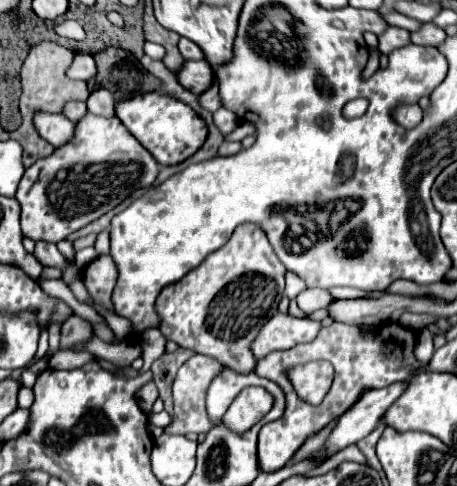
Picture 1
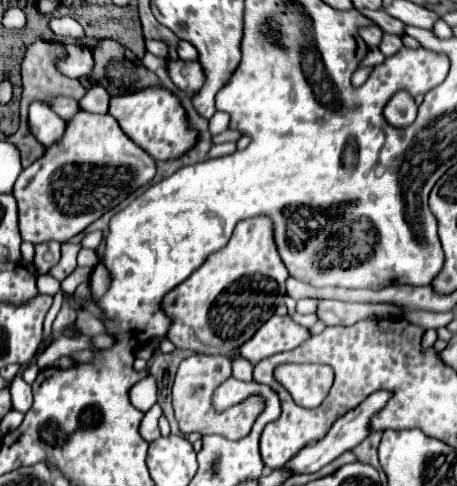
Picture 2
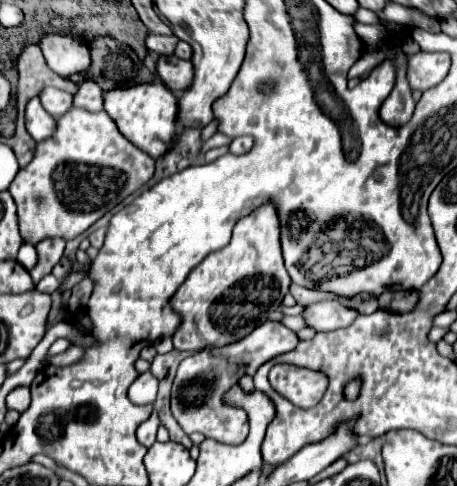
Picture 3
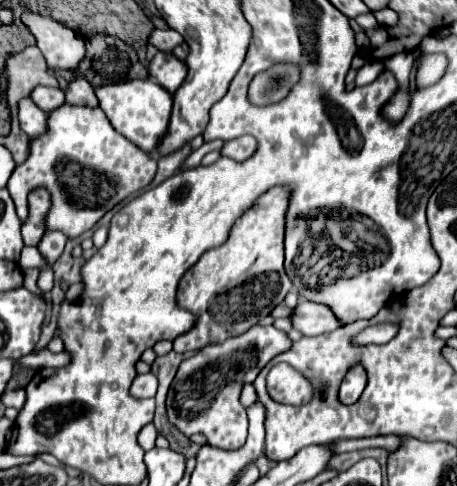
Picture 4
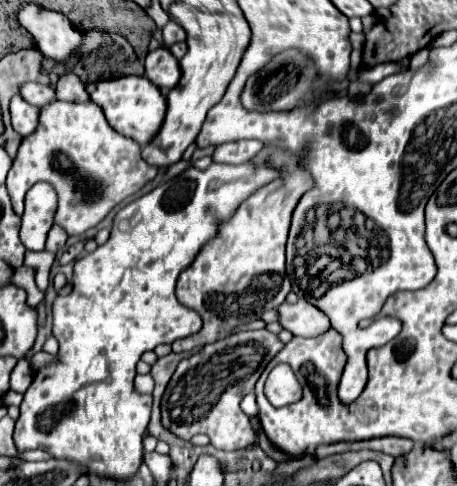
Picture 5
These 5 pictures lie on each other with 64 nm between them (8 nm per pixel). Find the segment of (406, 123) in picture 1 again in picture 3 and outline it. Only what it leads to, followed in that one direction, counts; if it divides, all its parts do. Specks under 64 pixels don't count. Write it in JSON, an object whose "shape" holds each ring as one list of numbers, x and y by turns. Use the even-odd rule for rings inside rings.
{"shape":[[398,52,394,54,394,58,398,58,398,80,396,80,396,88,392,90,392,94,386,98,386,102,380,108,380,118,390,126,404,126,412,118,416,102,412,98,410,86,406,82,406,72,402,68,404,54]]}

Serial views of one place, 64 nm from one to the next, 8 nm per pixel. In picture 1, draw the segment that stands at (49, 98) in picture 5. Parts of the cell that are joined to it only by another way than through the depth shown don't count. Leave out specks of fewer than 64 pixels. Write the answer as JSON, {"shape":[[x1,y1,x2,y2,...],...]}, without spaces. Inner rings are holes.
{"shape":[[68,102,64,106,64,116,68,116,72,122,80,122,86,114,88,114,88,108,86,108,86,102]]}

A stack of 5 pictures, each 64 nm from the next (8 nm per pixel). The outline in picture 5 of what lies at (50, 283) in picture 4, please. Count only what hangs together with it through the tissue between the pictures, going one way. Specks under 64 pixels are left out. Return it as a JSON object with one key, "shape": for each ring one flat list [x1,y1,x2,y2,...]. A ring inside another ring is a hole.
{"shape":[[28,250,24,256,24,266,30,266,36,270,36,286,46,292,48,284,50,284,50,271,54,262,54,254,42,250,42,252,32,252]]}

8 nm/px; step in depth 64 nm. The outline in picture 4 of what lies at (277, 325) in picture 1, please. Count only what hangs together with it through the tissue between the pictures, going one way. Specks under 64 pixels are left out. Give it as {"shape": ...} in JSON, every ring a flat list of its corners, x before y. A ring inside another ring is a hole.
{"shape":[[270,324,250,328,244,336,236,336,224,344,210,344,208,348,202,348,178,368,166,400,170,422,186,436,202,432,208,438,208,444,228,450,240,448,248,436,246,410,238,400,240,388,244,382,254,380,274,356,286,352,290,346,292,340,288,334]]}

